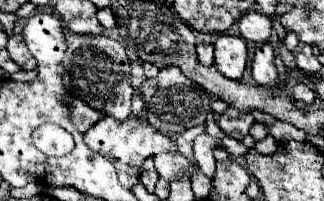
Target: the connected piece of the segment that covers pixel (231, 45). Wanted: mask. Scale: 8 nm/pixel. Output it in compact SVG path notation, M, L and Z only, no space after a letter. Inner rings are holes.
M220 34L214 42L214 48L216 48L214 64L218 72L230 80L240 80L246 68L246 58L248 58L246 42L238 36Z

